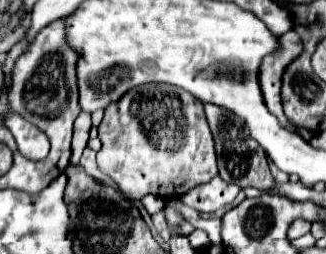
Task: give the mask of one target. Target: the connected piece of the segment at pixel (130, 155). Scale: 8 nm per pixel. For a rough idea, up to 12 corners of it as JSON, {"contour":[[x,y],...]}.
{"contour":[[128,91],[98,127],[98,167],[132,201],[218,175],[202,101]]}

